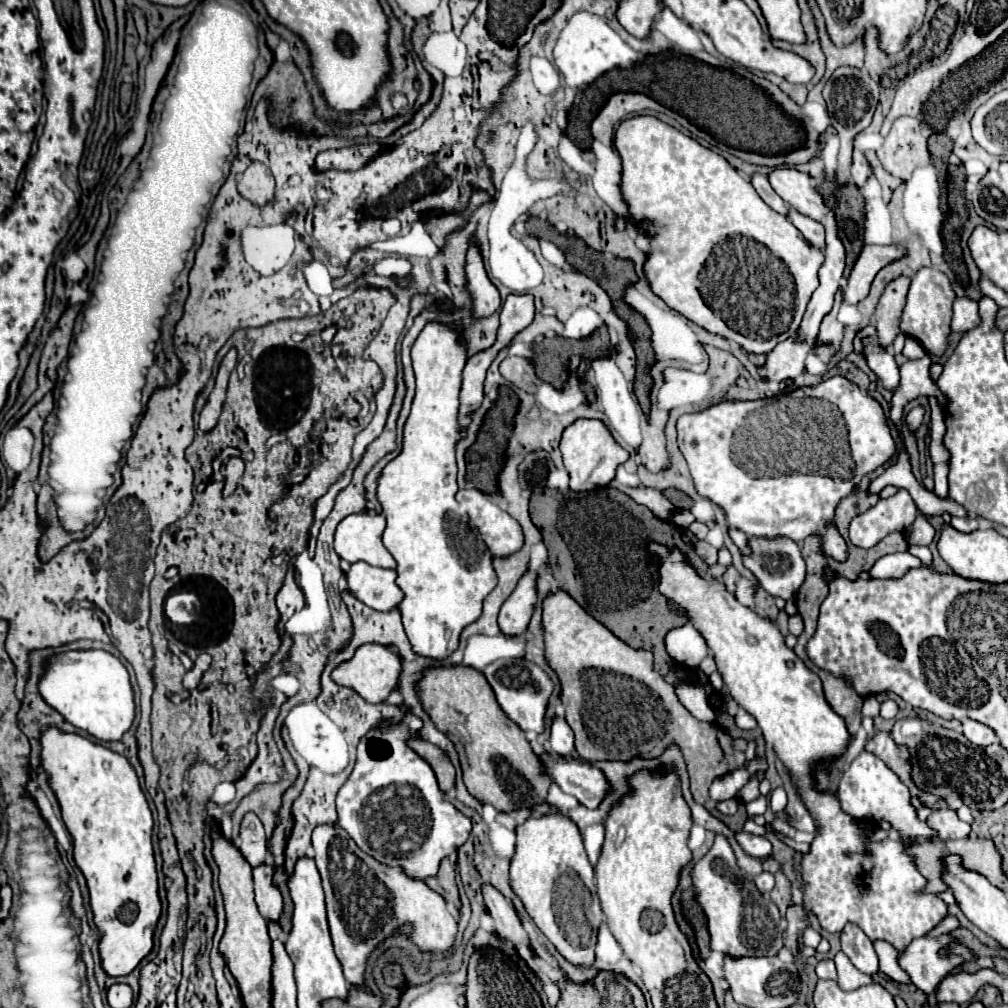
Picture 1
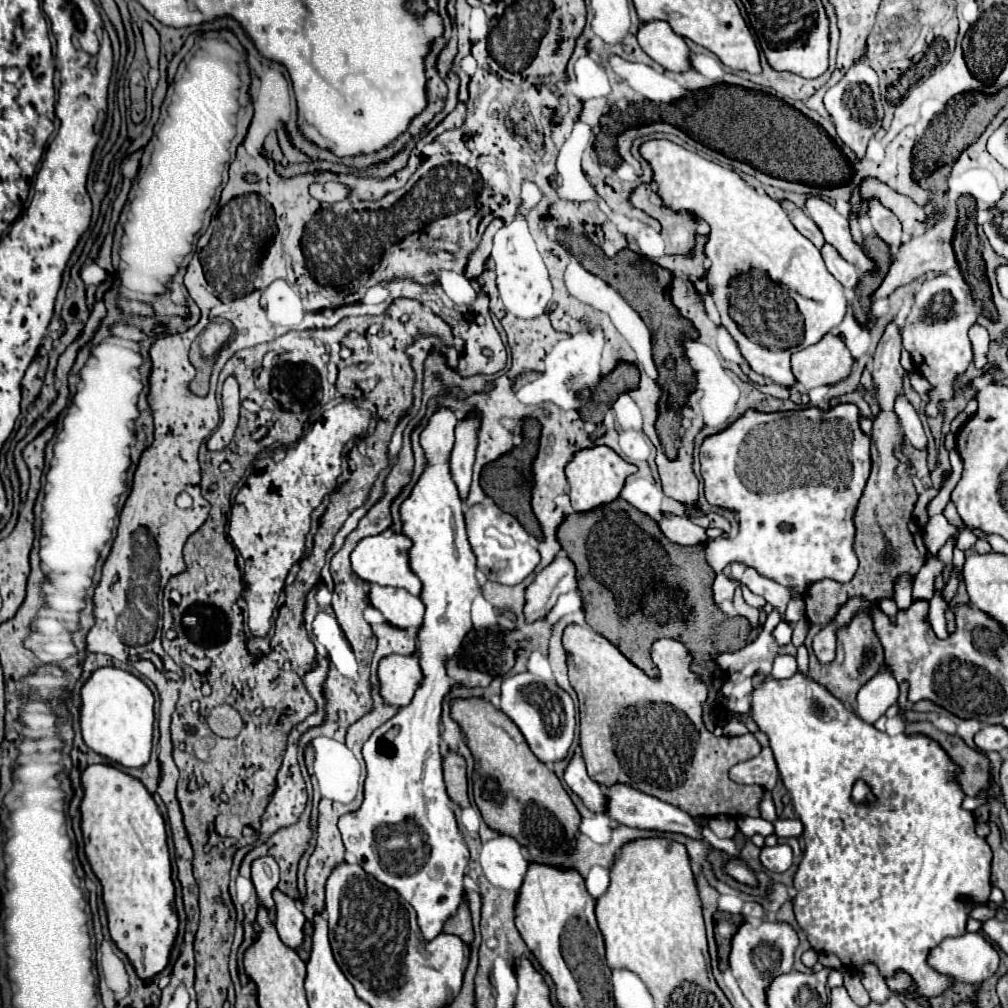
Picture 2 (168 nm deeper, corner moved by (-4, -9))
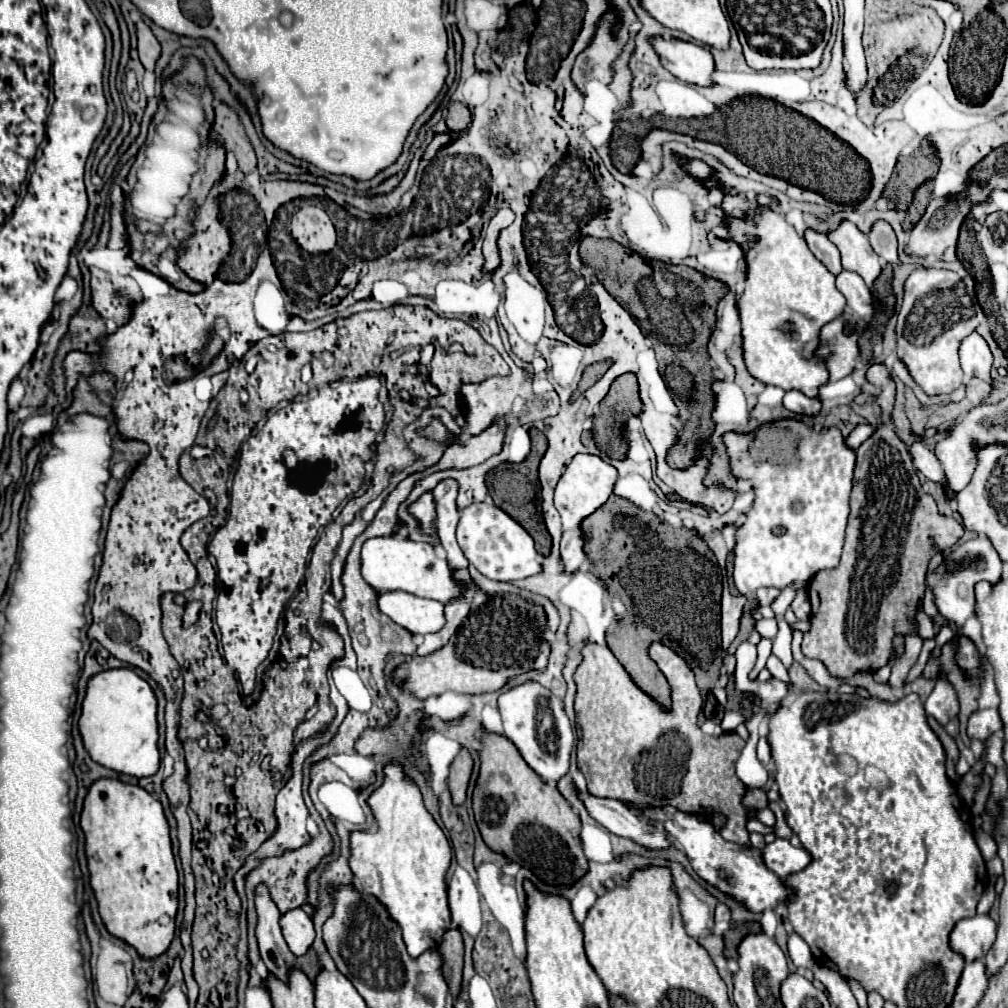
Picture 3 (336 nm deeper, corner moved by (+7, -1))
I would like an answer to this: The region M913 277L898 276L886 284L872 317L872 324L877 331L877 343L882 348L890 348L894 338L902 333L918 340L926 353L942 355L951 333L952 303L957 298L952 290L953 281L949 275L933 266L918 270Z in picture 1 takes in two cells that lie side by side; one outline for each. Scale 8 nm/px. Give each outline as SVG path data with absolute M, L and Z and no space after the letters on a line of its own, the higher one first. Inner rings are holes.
M933 266L918 270L913 277L901 316L900 333L918 340L926 353L942 355L947 347L948 336L951 333L952 303L957 298L955 291L952 290L953 281L949 275Z
M898 276L886 284L881 294L876 311L873 312L872 324L877 331L877 343L882 348L890 348L894 338L900 333L903 314L911 279Z

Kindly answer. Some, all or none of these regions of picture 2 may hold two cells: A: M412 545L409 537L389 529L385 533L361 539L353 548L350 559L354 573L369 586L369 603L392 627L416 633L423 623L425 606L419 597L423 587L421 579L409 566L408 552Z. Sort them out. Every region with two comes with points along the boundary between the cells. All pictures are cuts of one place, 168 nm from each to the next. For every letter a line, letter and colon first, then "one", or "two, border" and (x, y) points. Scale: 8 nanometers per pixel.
A: two, border (368, 584), (373, 582), (384, 586), (396, 586), (418, 596)

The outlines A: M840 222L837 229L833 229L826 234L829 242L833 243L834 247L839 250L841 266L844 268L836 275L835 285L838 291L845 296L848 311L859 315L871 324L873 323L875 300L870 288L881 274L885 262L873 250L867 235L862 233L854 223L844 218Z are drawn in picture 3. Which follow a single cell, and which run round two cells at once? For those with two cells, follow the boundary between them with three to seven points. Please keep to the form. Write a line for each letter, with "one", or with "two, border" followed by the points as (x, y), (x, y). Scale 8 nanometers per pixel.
A: two, border (844, 268), (856, 272), (869, 288)

